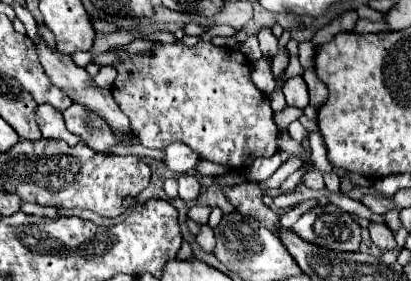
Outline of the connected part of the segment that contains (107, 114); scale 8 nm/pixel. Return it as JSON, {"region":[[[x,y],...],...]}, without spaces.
{"region":[[[37,23],[37,27],[39,27],[39,35],[37,35],[37,39],[35,39],[35,51],[37,51],[39,63],[43,65],[47,77],[53,81],[53,85],[57,85],[59,89],[63,89],[75,103],[85,103],[89,109],[93,109],[95,113],[99,113],[99,115],[111,125],[111,129],[113,129],[115,133],[129,133],[129,135],[131,135],[129,119],[121,113],[121,109],[119,109],[119,105],[115,103],[111,91],[99,87],[85,69],[77,67],[77,65],[71,61],[71,57],[65,57],[65,55],[61,55],[61,53],[57,53],[57,51],[53,49],[53,33],[49,33],[49,29],[47,29],[43,23]]]}

